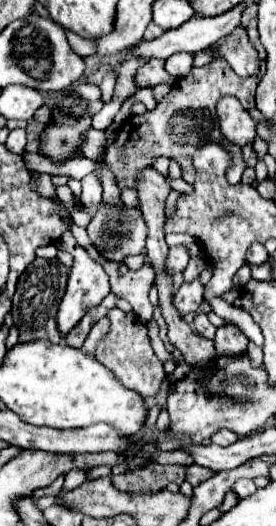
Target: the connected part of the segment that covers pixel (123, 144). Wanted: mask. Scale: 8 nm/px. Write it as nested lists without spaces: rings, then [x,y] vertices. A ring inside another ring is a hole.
[[[212,61],[204,67],[192,69],[186,77],[176,79],[172,91],[156,105],[156,109],[144,115],[132,115],[120,127],[118,139],[106,149],[104,161],[108,169],[122,181],[122,165],[144,169],[152,165],[154,157],[174,159],[182,169],[182,179],[194,181],[192,155],[200,145],[210,141],[222,141],[218,121],[216,121],[216,101],[224,95],[234,95],[244,107],[254,107],[254,93],[260,77],[238,77],[226,61]]]

